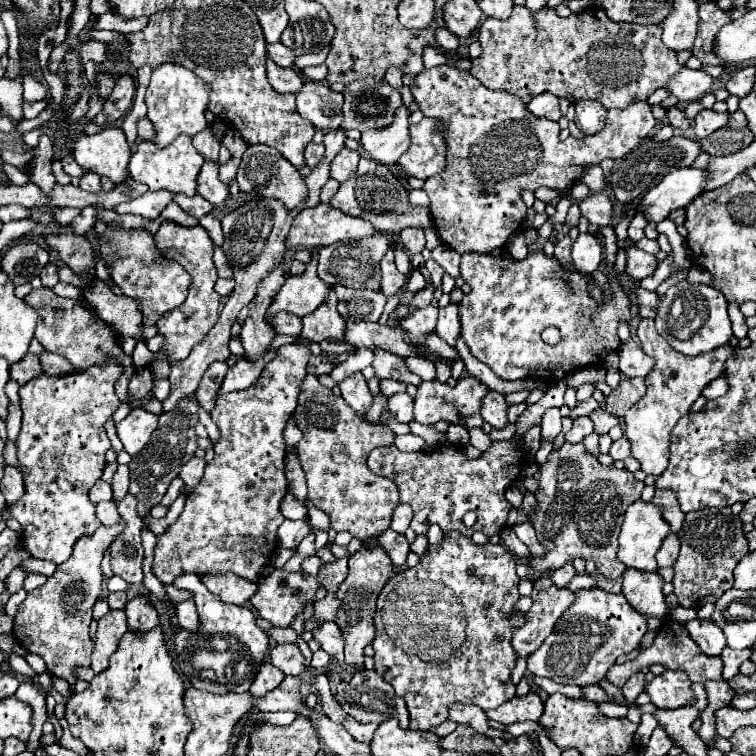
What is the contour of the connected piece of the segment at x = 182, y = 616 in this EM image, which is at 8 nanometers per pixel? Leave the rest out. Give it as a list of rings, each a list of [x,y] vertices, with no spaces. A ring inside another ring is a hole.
[[[187,599],[187,601],[177,605],[177,619],[179,619],[179,625],[187,631],[199,629],[199,615],[197,615],[193,599]]]

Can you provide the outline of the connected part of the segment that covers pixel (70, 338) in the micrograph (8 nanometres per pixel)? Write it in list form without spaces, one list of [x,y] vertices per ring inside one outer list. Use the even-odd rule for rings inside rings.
[[[49,287],[33,289],[29,295],[25,295],[25,303],[39,313],[39,321],[37,321],[37,329],[35,329],[37,341],[47,351],[59,353],[65,359],[69,359],[73,367],[85,369],[85,367],[91,367],[91,365],[101,365],[100,362],[105,361],[105,357],[109,357],[109,355],[117,357],[117,361],[125,367],[125,375],[119,379],[119,399],[123,403],[131,401],[127,385],[129,385],[129,381],[135,373],[135,365],[133,365],[131,355],[123,353],[123,349],[119,345],[119,333],[115,331],[113,325],[103,321],[97,315],[97,311],[85,307],[79,299],[61,299]]]

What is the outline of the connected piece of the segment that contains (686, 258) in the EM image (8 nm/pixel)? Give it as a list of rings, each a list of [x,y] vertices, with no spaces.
[[[667,218],[657,225],[657,231],[666,234],[672,252],[669,257],[659,263],[653,277],[647,277],[641,281],[641,287],[647,291],[655,291],[667,277],[671,277],[673,273],[679,273],[679,271],[687,271],[692,266],[690,251],[684,244],[685,239],[677,232],[676,224]]]

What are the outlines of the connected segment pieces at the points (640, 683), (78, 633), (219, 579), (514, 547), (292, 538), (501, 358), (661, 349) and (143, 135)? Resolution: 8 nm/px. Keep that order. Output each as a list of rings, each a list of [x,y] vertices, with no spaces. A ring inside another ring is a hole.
[[[639,671],[639,673],[631,675],[629,681],[623,685],[623,695],[627,697],[629,703],[633,703],[635,697],[637,697],[639,693],[643,693],[643,689],[645,689],[645,673]]]
[[[123,521],[117,527],[101,525],[93,535],[85,535],[73,547],[69,561],[57,565],[57,571],[47,579],[45,585],[27,593],[27,599],[19,605],[17,615],[13,617],[13,639],[27,651],[43,657],[47,673],[51,677],[65,679],[69,683],[69,693],[75,693],[77,669],[91,667],[93,639],[89,633],[89,623],[93,619],[93,603],[101,595],[101,559],[103,551],[111,541],[123,531]]]
[[[213,575],[213,579],[201,579],[201,581],[213,595],[217,595],[223,603],[231,605],[247,605],[253,593],[257,591],[255,583],[237,579],[237,575]]]
[[[509,529],[501,531],[499,537],[505,541],[507,549],[509,549],[515,557],[519,557],[519,559],[529,559],[529,557],[531,557],[531,553],[529,553],[529,549],[525,547],[525,543],[521,543],[521,541],[517,539],[517,535],[513,535]]]
[[[285,519],[277,531],[277,537],[279,537],[279,545],[281,547],[297,547],[301,543],[301,539],[305,535],[311,533],[311,527],[309,523],[303,519],[303,521],[291,521],[291,519]]]
[[[531,249],[521,261],[503,255],[463,253],[461,277],[471,287],[459,309],[463,339],[473,357],[489,365],[501,379],[565,379],[579,367],[617,353],[621,347],[617,327],[619,323],[631,323],[629,291],[617,277],[607,279],[611,297],[603,293],[601,301],[597,301],[591,295],[591,275],[565,271],[559,259],[547,257],[543,249]],[[551,325],[561,331],[557,345],[541,339],[541,331]]]
[[[643,319],[637,329],[641,349],[655,359],[653,371],[645,377],[647,393],[625,413],[625,437],[629,437],[631,453],[641,463],[641,469],[647,475],[661,475],[669,463],[669,437],[675,423],[691,409],[701,391],[725,371],[725,361],[733,355],[735,347],[725,345],[717,351],[701,353],[695,357],[681,355],[675,351],[655,329],[653,319]]]
[[[147,117],[139,121],[139,131],[137,131],[137,135],[139,135],[139,139],[141,139],[141,141],[151,141],[151,139],[155,139],[153,123],[149,123],[149,119],[147,119]]]

